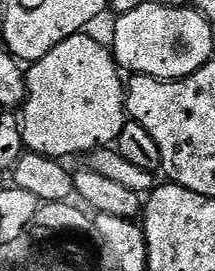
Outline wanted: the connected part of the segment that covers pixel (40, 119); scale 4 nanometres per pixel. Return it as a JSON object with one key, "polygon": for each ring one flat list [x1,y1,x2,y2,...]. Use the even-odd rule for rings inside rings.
{"polygon":[[86,32,71,35,27,71,30,116,23,121,22,127,25,147,31,152,59,160,80,152,90,154,98,148,113,145,128,122,126,84,119,64,107,45,102,46,88,35]]}

